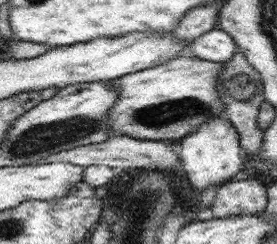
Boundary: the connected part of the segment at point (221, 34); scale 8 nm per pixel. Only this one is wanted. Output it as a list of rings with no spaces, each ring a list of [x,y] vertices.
[[[213,28],[191,42],[188,51],[199,59],[228,62],[236,52],[237,43],[226,31]]]

